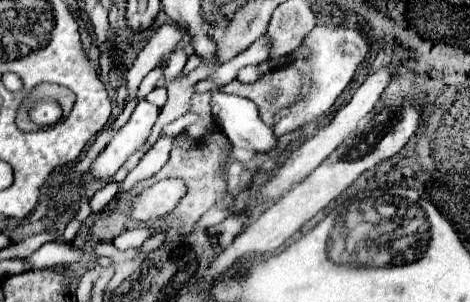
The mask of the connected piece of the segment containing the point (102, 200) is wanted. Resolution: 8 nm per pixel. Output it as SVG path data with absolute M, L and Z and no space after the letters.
M108 183L106 187L102 187L100 191L96 191L96 195L90 199L90 207L92 207L92 213L96 215L96 213L100 213L114 197L116 197L116 193L118 193L118 183Z

